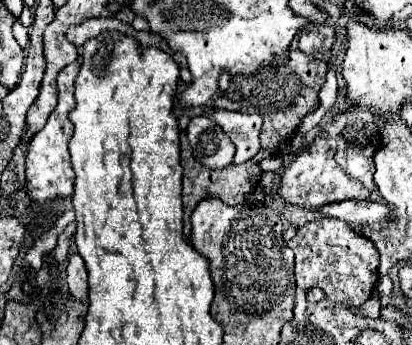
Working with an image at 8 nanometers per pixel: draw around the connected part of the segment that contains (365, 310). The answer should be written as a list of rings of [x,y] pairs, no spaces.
[[[373,294],[373,296],[359,308],[359,312],[361,312],[363,316],[369,316],[369,318],[379,318],[379,310],[381,310],[381,302],[379,302],[379,296],[377,296],[377,294]]]

